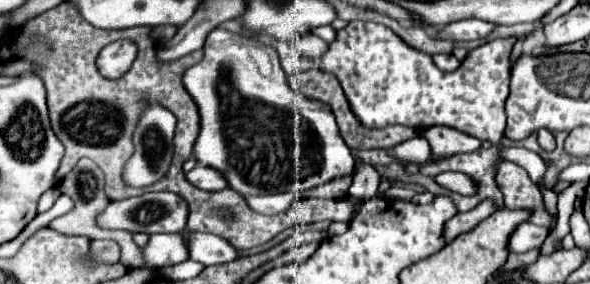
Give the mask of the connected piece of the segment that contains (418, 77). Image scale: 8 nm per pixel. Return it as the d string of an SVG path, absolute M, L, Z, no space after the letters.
M352 21L340 29L336 41L330 43L318 63L300 59L298 53L284 43L276 45L276 53L288 83L292 75L310 67L334 73L346 99L350 99L350 109L354 109L354 115L358 115L358 121L364 127L406 125L424 131L432 125L446 125L496 145L506 127L504 103L508 95L510 53L516 41L516 37L488 41L482 47L472 49L452 73L440 71L430 55L408 47L388 27L366 21Z

